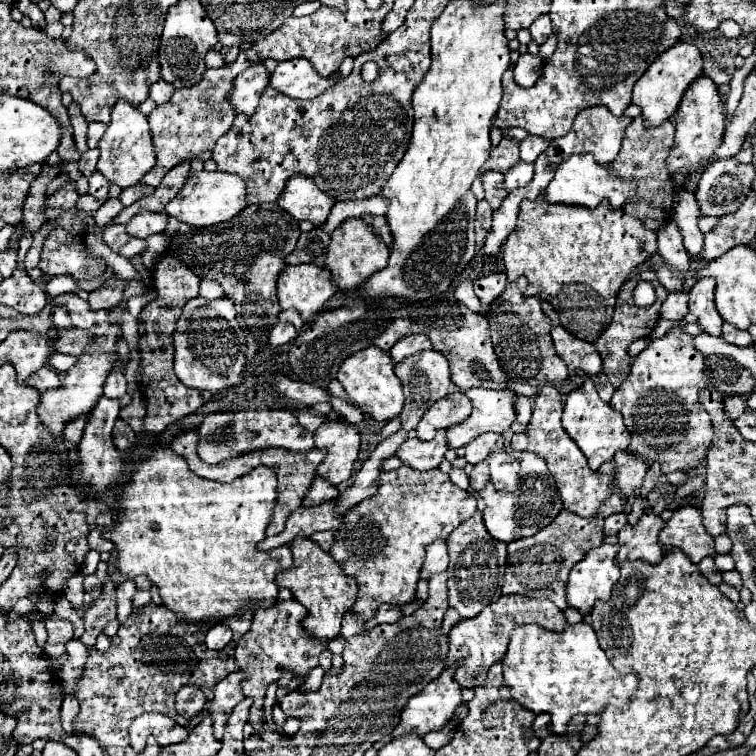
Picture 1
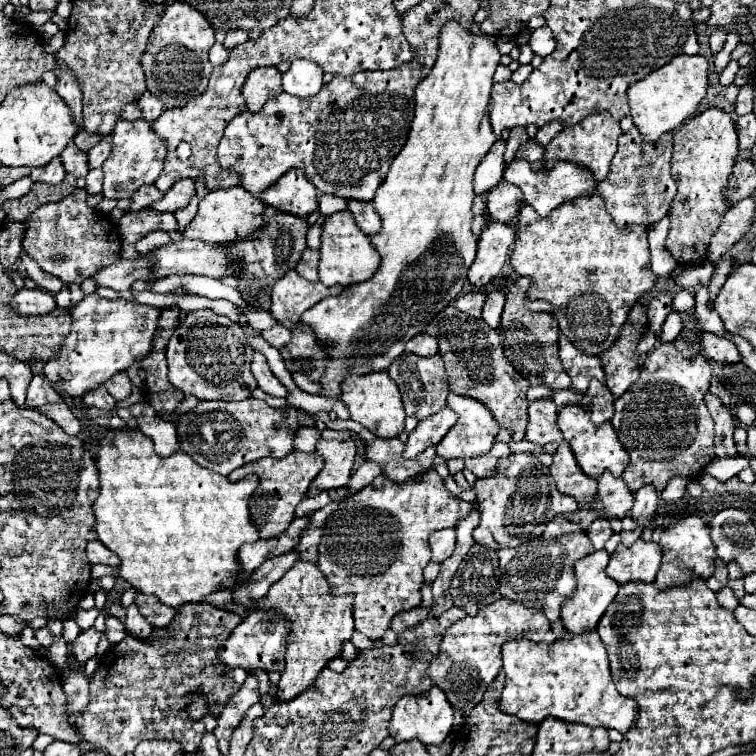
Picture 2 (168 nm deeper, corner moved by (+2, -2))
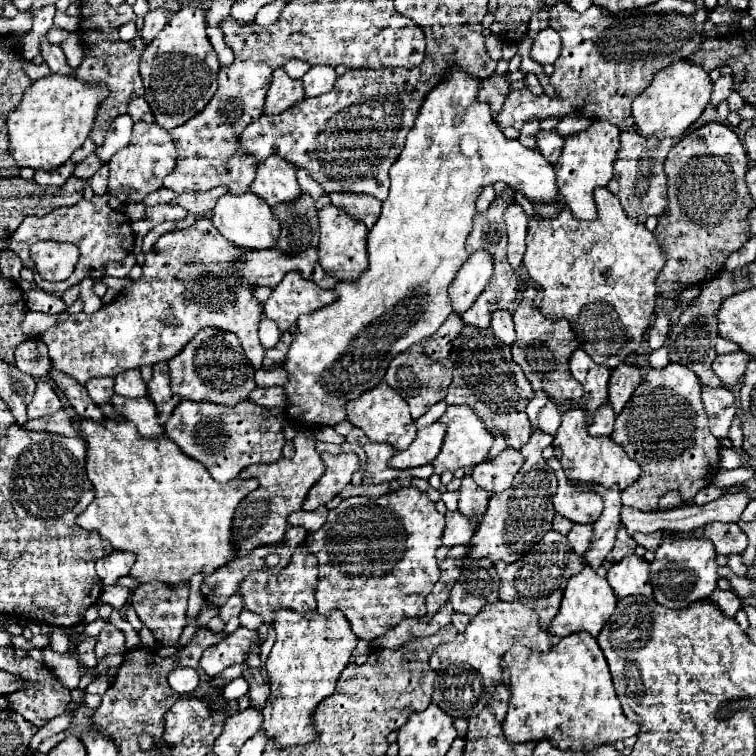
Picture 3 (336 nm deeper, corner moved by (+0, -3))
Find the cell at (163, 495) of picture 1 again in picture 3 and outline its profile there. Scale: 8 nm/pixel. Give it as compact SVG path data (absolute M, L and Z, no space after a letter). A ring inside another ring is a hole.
M104 418L102 422L94 422L94 420L80 420L80 438L86 440L86 474L88 474L88 480L92 482L94 486L94 502L76 518L76 524L84 530L90 530L90 532L98 532L102 538L110 540L110 544L116 548L116 550L122 550L122 552L134 552L136 554L136 562L130 570L130 576L140 580L140 582L150 582L150 580L162 580L166 584L178 584L178 580L190 580L194 574L212 574L216 568L222 566L222 562L228 562L234 558L234 552L230 552L230 532L232 532L232 516L234 516L234 510L236 506L240 504L240 500L244 496L248 496L250 492L254 492L258 488L258 480L232 480L228 484L218 484L210 474L208 470L198 464L196 460L192 460L190 456L182 454L180 448L170 440L166 438L164 434L162 436L154 436L154 438L144 438L138 434L138 430L134 428L134 424L130 422L118 422L114 418Z

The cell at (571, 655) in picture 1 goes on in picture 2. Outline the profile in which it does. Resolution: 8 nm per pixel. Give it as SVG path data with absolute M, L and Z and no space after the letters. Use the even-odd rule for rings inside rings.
M584 631L580 635L566 633L550 645L524 637L512 639L504 643L502 659L506 685L502 691L500 709L504 713L536 725L546 717L556 717L568 723L592 727L600 725L620 733L628 731L636 721L636 699L624 697L616 691L608 667L608 655L596 631Z

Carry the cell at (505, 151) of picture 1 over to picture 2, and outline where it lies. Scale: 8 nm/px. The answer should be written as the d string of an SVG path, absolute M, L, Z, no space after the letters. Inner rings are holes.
M516 127L516 129L510 131L510 137L508 137L508 141L506 141L506 153L504 153L504 163L506 163L506 165L514 159L518 147L524 145L526 139L528 139L528 137L526 137L526 129L524 129L524 127Z

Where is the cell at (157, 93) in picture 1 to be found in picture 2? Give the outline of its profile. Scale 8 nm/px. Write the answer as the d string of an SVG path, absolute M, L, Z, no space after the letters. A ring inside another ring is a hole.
M144 91L144 95L138 99L138 105L140 105L140 109L142 109L146 121L158 119L160 113L164 111L164 103L162 103L156 95L152 95L150 91Z

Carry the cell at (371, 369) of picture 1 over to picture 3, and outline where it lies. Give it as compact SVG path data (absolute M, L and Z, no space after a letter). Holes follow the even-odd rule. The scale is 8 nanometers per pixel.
M378 384L378 388L372 388L370 392L364 392L358 400L352 400L348 406L348 422L360 430L364 430L364 434L372 440L372 442L386 442L390 444L394 450L406 450L412 440L416 438L416 426L414 420L408 412L408 404L406 400L402 400L402 396L394 394L392 388L388 384Z

